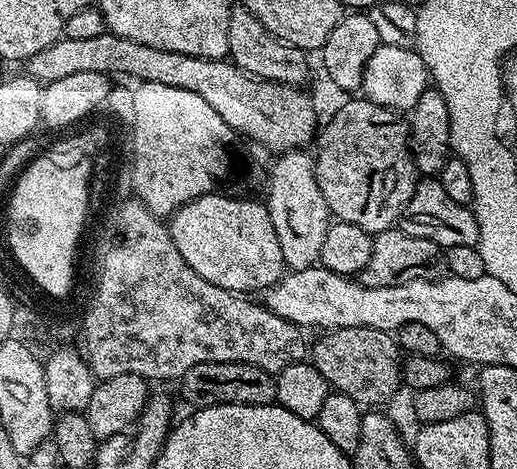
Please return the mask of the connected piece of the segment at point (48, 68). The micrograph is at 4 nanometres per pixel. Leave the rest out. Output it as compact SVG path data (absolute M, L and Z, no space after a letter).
M105 33L85 38L65 35L26 60L26 74L42 85L62 81L62 77L71 77L73 73L102 73L109 77L129 75L140 83L190 89L190 93L198 93L202 101L209 103L214 113L218 113L237 136L245 135L245 140L266 145L274 153L307 148L318 131L316 107L304 89L258 79L227 58L203 59L183 55Z

